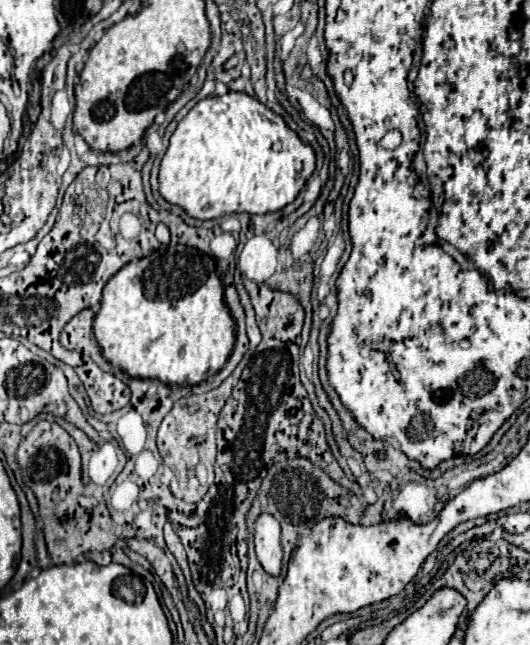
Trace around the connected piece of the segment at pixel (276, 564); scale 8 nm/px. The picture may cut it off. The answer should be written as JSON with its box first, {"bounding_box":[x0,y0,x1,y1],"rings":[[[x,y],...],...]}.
{"bounding_box":[256,514,282,576],"rings":[[[262,514],[256,520],[256,556],[262,568],[270,576],[278,576],[282,570],[282,546],[280,546],[280,528],[278,520],[270,514]]]}

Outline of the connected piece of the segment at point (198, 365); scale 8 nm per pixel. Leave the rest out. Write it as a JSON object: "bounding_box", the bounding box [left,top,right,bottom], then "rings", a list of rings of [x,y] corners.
{"bounding_box":[94,244,234,386],"rings":[[[182,244],[160,246],[146,258],[120,268],[102,290],[102,308],[94,318],[94,336],[104,358],[132,378],[156,378],[164,384],[192,386],[216,374],[234,346],[234,320],[224,304],[216,260]]]}

